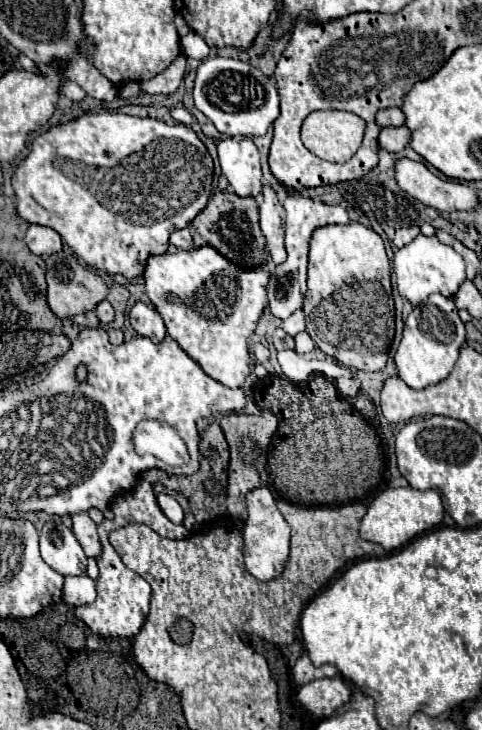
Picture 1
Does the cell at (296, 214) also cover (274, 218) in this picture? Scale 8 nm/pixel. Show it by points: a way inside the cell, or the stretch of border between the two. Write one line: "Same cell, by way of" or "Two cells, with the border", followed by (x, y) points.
Two cells, with the border (273, 265), (284, 263), (285, 259), (287, 258), (287, 252), (284, 244), (284, 224), (286, 219), (286, 211), (279, 197)

